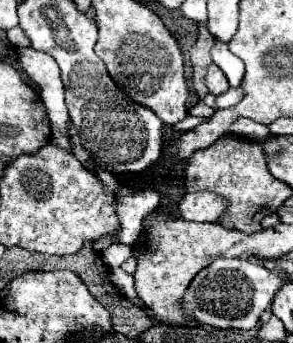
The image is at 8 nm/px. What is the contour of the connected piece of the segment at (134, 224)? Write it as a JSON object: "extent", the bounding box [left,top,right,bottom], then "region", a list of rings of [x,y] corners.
{"extent":[94,169,160,253],"region":[[[96,169],[96,173],[104,181],[104,185],[108,185],[110,189],[116,191],[116,215],[118,215],[120,227],[114,233],[108,233],[108,235],[102,235],[100,239],[96,239],[94,249],[98,253],[102,253],[104,249],[108,249],[114,243],[132,245],[142,231],[142,217],[158,207],[160,195],[156,195],[154,191],[122,189],[112,173],[102,171],[102,169]]]}

